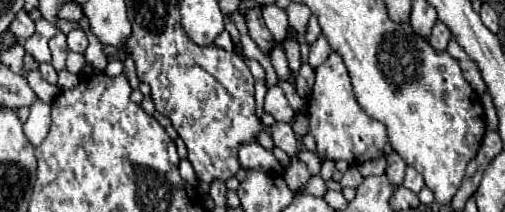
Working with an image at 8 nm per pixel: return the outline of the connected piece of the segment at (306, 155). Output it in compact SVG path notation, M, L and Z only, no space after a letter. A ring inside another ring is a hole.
M330 53L330 57L316 69L316 83L308 103L308 117L310 117L310 133L314 135L317 153L304 149L298 153L298 157L304 161L311 175L319 174L321 163L326 159L332 161L344 159L350 165L360 165L364 161L378 159L384 155L382 149L388 143L386 127L380 121L368 117L358 105L350 85L348 71L338 53Z

